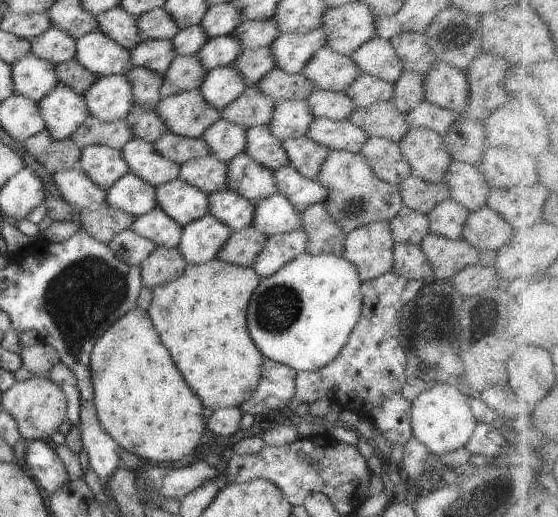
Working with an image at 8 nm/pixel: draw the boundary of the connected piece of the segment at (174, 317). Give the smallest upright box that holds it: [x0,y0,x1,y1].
[147,258,265,411]

